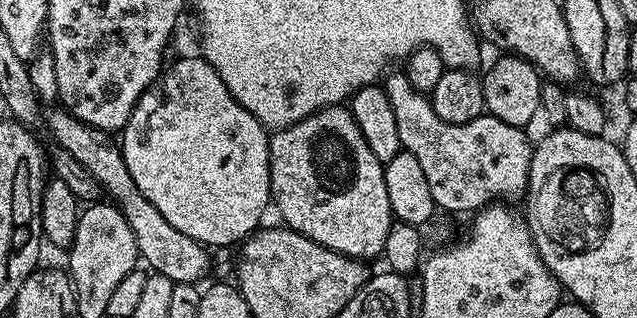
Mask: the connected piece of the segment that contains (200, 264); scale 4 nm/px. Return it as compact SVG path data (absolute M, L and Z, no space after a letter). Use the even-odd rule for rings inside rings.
M50 107L44 113L44 125L52 135L53 143L67 149L74 159L78 160L99 182L105 196L128 219L128 227L132 227L132 235L136 235L138 256L153 272L172 279L176 285L180 283L198 283L201 277L210 269L210 257L207 246L201 245L194 237L184 235L136 187L132 175L122 158L122 151L117 140L114 141L105 129L93 129L76 119L65 107ZM58 108L58 109L54 109ZM147 261L147 263L146 263ZM150 265L151 266L150 266Z

